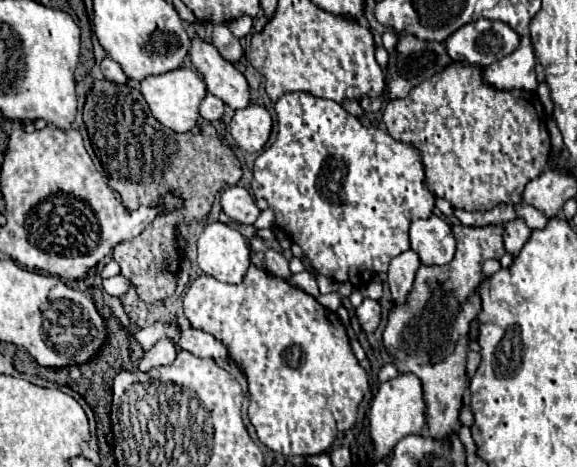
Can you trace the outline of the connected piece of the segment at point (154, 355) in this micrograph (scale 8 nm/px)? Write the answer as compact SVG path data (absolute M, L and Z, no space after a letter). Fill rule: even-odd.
M162 338L150 352L144 354L144 358L140 360L140 372L148 372L154 366L166 366L172 364L176 358L176 346L172 344L170 338Z

